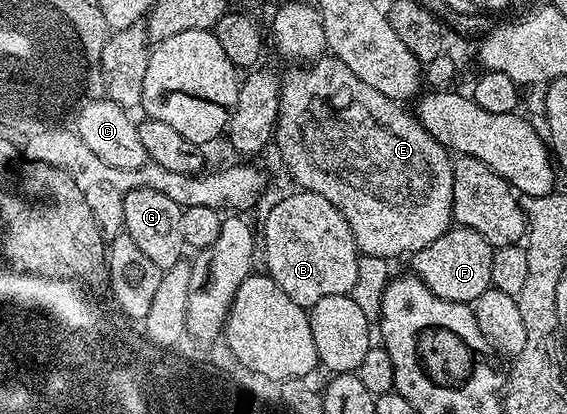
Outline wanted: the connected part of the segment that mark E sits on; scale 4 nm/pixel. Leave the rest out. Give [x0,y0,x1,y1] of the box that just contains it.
[273,55,453,259]

